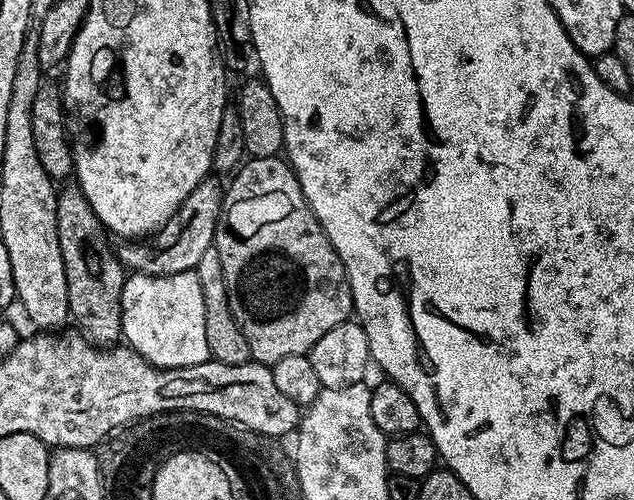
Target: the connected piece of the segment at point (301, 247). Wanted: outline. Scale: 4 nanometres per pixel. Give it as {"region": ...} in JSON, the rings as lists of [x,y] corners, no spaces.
{"region":[[[277,155],[263,157],[262,159],[250,158],[248,161],[242,162],[232,179],[233,184],[230,187],[226,186],[223,191],[225,208],[221,212],[221,219],[215,229],[213,248],[219,253],[219,261],[223,264],[223,275],[227,285],[227,299],[231,305],[231,313],[235,317],[239,329],[243,329],[243,337],[247,337],[249,358],[254,363],[272,365],[283,361],[283,357],[308,355],[310,349],[315,345],[315,341],[319,341],[319,337],[323,337],[323,333],[327,333],[327,329],[335,329],[335,325],[346,322],[353,315],[353,298],[351,297],[351,289],[343,261],[339,257],[339,253],[335,253],[327,233],[319,225],[315,213],[307,205],[297,175],[284,158]]]}

